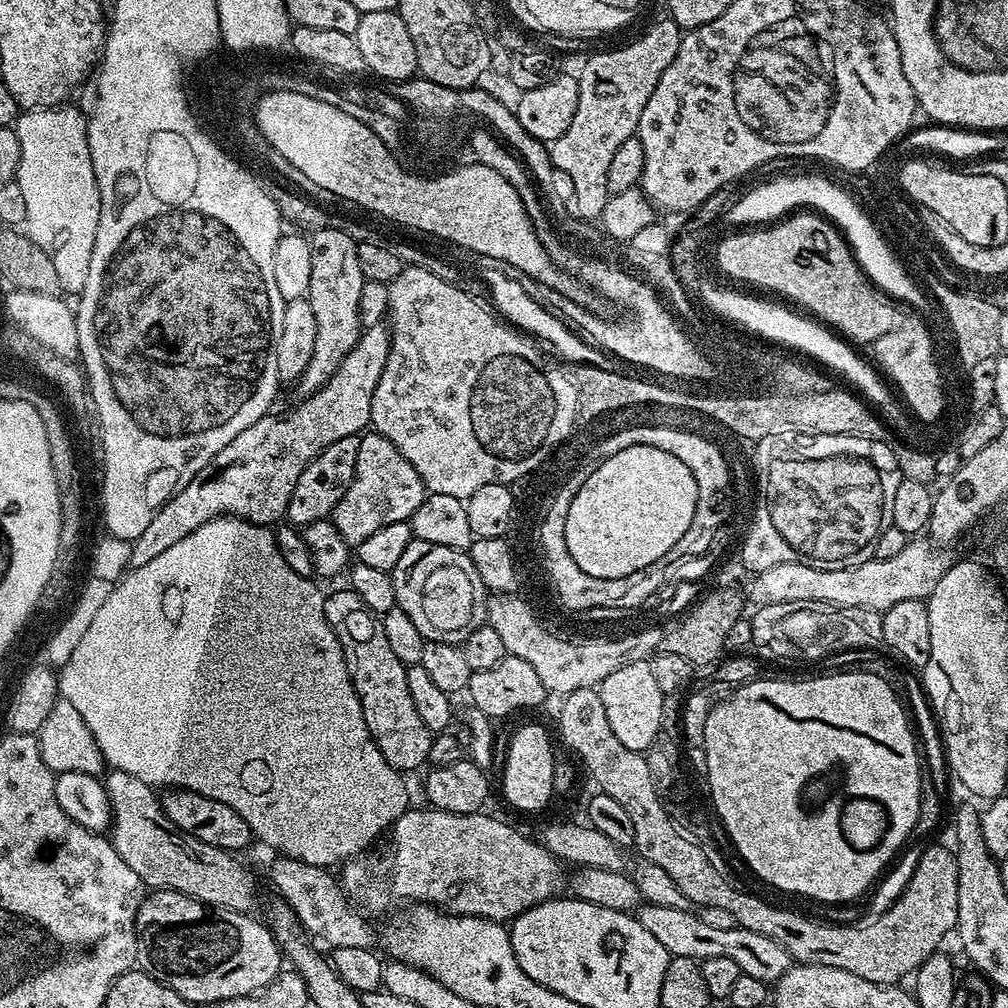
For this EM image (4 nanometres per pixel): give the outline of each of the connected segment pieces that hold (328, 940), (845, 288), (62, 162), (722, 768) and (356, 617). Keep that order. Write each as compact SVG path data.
M283 854L275 859L268 868L268 876L280 895L277 897L294 910L309 937L317 936L329 949L341 947L342 942L368 942L372 936L371 926L354 909L348 908L349 897L329 869L310 866L310 862L298 862L298 858Z
M795 216L788 224L784 224L783 228L766 230L760 233L760 236L733 238L731 242L724 244L722 262L724 268L729 268L736 277L742 277L745 282L759 282L780 287L777 297L801 304L805 308L803 309L805 313L831 326L841 337L857 345L873 345L876 339L890 330L898 311L897 301L868 279L854 253L846 246L840 232L813 216Z
M76 106L33 108L25 111L14 127L22 146L15 181L22 186L22 195L26 198L24 224L27 236L54 262L63 291L79 294L84 291L86 278L90 274L90 254L94 254L94 238L98 234L100 217L100 191L94 178L94 166L90 162L88 121Z
M850 673L837 674L835 676L813 675L813 680L767 680L761 678L752 681L751 684L743 684L726 700L721 700L710 710L710 718L706 718L706 738L704 739L704 749L706 750L706 766L708 771L708 788L712 791L712 804L716 807L716 812L720 815L720 820L724 823L724 828L728 831L728 836L732 839L734 847L740 851L742 859L748 863L748 868L756 876L761 876L768 884L773 884L776 888L781 888L784 892L797 892L800 896L809 896L812 900L829 900L836 904L839 900L852 900L855 896L860 896L876 880L876 875L891 862L896 856L896 851L903 846L912 836L912 828L916 825L916 819L920 813L920 763L916 753L916 740L912 736L912 727L908 724L908 713L904 711L904 705L900 703L897 689L888 684L883 678L874 673Z
M348 586L338 589L337 592L329 591L324 597L324 609L326 622L330 622L342 646L342 654L346 658L352 685L362 706L362 718L366 718L366 726L378 750L382 750L382 758L386 758L386 762L390 762L390 766L394 766L394 770L401 774L409 774L408 772L414 771L415 768L425 767L428 764L434 733L428 729L426 722L422 722L422 717L418 715L418 706L414 706L414 698L410 698L408 668L396 657L394 649L390 647L386 630L382 630L380 616L369 610L366 602L362 602L362 598L358 598L358 594Z

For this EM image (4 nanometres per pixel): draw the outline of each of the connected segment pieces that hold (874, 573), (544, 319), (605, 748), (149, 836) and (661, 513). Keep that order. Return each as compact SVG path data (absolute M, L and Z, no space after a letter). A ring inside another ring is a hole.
M912 538L894 558L873 558L846 570L822 570L798 562L782 562L782 566L770 566L770 570L755 573L748 592L756 606L797 600L837 604L840 608L869 608L882 614L898 602L927 601L950 566L950 560L939 551L943 552L931 539Z
M488 266L484 272L484 280L488 283L488 292L492 295L492 300L495 311L511 327L527 334L529 337L535 338L537 341L545 340L561 361L568 361L570 363L585 364L586 367L597 367L600 370L614 371L622 375L633 375L633 365L628 364L624 360L617 359L607 352L601 351L591 342L589 342L576 328L569 326L555 311L548 311L539 305L538 302L531 297L527 287L524 284L520 285L515 280L515 275L509 274L503 267ZM512 275L512 276L507 276ZM540 339L540 340L539 340Z
M596 688L574 690L565 695L560 704L560 736L564 739L563 747L574 754L577 761L584 760L584 768L596 779L596 788L610 794L630 814L630 822L634 822L634 848L645 860L654 862L654 866L662 866L670 878L674 878L674 886L690 898L693 905L700 908L718 906L725 909L734 918L737 926L746 930L754 930L754 934L766 934L766 938L774 938L782 950L786 950L796 964L817 964L818 966L834 966L838 970L850 970L850 974L858 974L858 978L866 978L866 982L875 984L901 983L903 976L911 977L917 968L921 968L941 947L940 944L956 926L958 918L958 862L955 851L951 847L943 848L940 844L932 844L916 860L912 868L912 877L904 884L904 893L881 914L877 920L869 924L860 924L855 928L852 924L819 924L808 916L799 916L788 908L775 908L767 904L760 896L752 892L743 892L728 881L724 868L699 844L691 840L689 833L681 828L676 821L666 814L658 794L654 790L654 778L650 778L650 766L645 753L626 750L622 742L618 742L614 729L606 718L606 710L602 706L602 698Z
M115 770L103 777L104 788L112 807L110 843L118 850L122 862L138 874L145 889L169 888L200 900L209 908L228 908L232 912L253 911L256 904L256 882L231 852L224 852L210 842L202 842L174 826L166 818L161 799L152 785Z
M645 444L617 447L613 456L599 461L593 467L590 478L586 478L582 490L578 490L578 494L574 494L574 502L570 502L570 510L563 513L564 547L570 550L574 562L578 562L578 566L582 566L582 570L586 574L594 574L594 578L622 578L626 574L634 573L634 570L642 570L650 566L651 563L658 562L682 538L682 534L686 533L687 527L691 524L691 518L694 517L696 498L694 474L683 464L681 457L676 452L658 450L654 446L646 446Z

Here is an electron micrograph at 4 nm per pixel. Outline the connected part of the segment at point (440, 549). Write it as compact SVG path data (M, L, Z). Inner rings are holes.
M413 538L410 546L406 546L405 552L402 553L402 558L398 558L398 566L394 566L391 573L396 607L406 610L406 615L413 620L414 626L418 626L425 641L437 640L447 644L463 645L464 640L470 638L474 630L478 630L478 626L486 623L490 591L482 582L467 551Z

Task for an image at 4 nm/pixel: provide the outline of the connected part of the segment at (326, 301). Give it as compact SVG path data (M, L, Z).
M318 229L311 233L310 239L312 241L310 290L306 298L310 302L310 310L314 310L314 326L318 326L318 334L314 337L314 355L310 357L310 362L298 381L301 397L318 391L331 378L334 370L338 370L342 358L346 358L346 354L350 354L354 342L358 342L362 331L358 318L358 298L362 294L362 286L365 281L362 266L358 266L357 243L349 234L344 233L341 229Z

